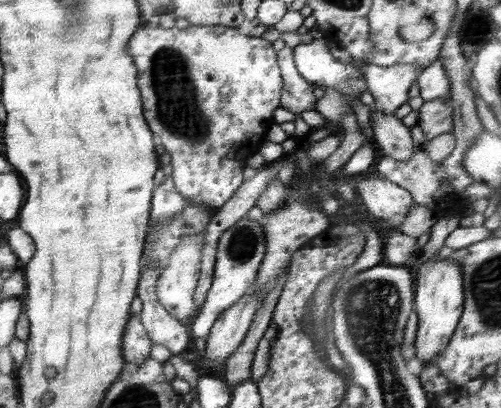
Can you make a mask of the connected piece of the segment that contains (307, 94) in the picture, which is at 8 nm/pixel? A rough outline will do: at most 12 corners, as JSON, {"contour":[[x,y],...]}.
{"contour":[[294,49],[278,62],[285,79],[282,108],[295,115],[316,110],[318,87],[298,72]]}

